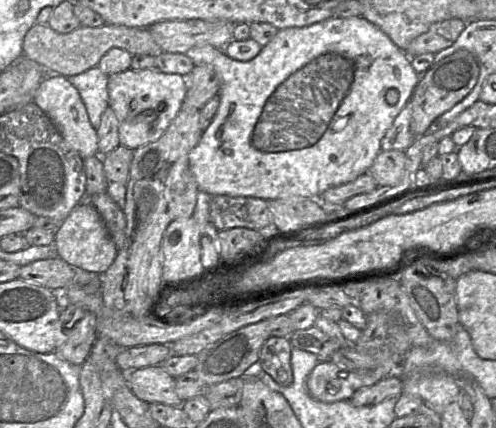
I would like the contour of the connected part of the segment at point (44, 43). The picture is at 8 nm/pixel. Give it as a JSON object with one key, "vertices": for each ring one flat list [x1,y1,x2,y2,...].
{"vertices":[[36,23,24,37,22,55,44,66,53,74,69,77,97,66,102,56,111,48,125,49,132,55,157,56,163,52,148,28,105,24,96,28,80,26,63,34,53,30,47,23]]}

